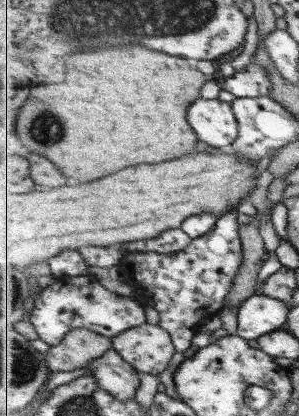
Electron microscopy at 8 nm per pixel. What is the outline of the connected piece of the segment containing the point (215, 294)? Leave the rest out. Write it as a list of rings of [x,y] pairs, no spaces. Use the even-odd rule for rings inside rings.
[[[232,208],[217,218],[216,227],[210,233],[192,240],[182,251],[173,254],[127,252],[119,263],[120,278],[133,286],[137,293],[151,297],[160,315],[159,325],[171,333],[176,352],[183,353],[192,345],[202,319],[218,315],[225,307],[235,277],[244,263],[241,226],[238,209]]]

